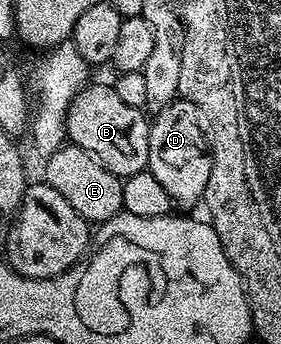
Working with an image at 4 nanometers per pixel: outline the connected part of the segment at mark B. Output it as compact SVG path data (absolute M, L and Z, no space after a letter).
M87 83L74 94L66 111L66 137L69 144L88 151L88 155L95 157L117 177L131 177L148 166L150 121L142 109L123 103L120 95L116 95L113 84Z

